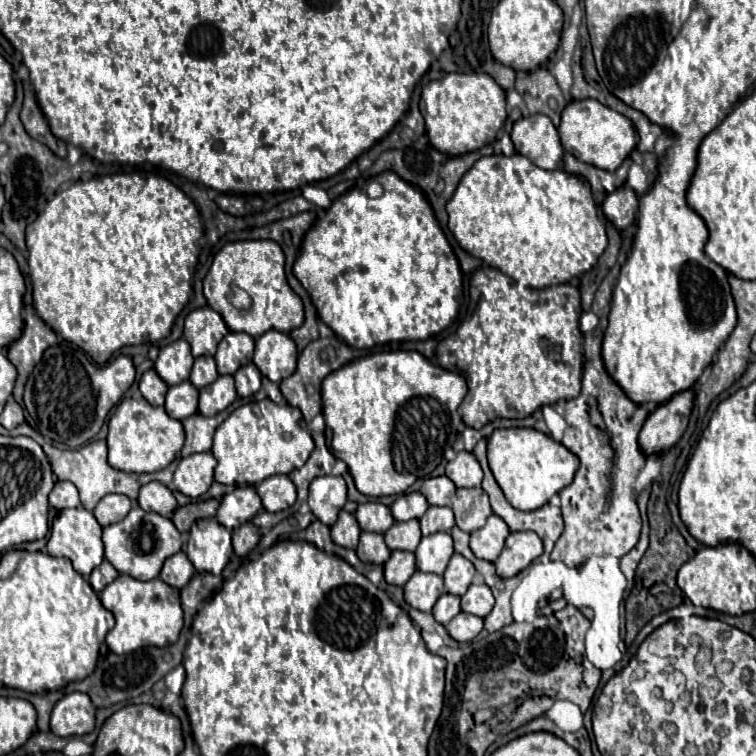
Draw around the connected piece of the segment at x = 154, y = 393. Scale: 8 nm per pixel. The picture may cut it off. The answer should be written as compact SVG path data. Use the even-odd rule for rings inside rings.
M146 370L140 378L140 392L152 406L162 406L168 386L166 382L156 374L156 370Z

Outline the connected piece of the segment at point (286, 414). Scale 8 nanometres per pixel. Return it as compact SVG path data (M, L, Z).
M264 398L258 402L260 406L260 414L254 412L252 404L244 404L240 408L236 408L218 428L214 434L214 446L212 446L212 454L218 460L216 472L214 472L214 480L226 486L256 486L258 482L262 482L268 476L274 474L290 474L296 468L302 468L308 460L308 456L314 450L314 440L306 428L306 422L302 418L300 408L290 406L290 404L276 404L270 398Z

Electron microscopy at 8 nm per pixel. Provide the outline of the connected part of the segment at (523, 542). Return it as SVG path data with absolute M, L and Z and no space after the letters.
M510 532L506 544L498 556L496 574L500 578L512 578L522 572L534 558L542 554L542 540L536 532Z

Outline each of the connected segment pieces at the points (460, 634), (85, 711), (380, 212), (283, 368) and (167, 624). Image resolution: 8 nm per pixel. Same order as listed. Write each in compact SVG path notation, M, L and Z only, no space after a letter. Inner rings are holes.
M460 612L458 616L454 616L450 620L450 624L446 626L448 634L456 640L456 642L470 642L472 638L476 638L482 630L484 620L480 616L468 614L468 612Z
M70 692L60 698L50 716L50 730L56 736L82 736L94 730L94 704L84 692Z
M382 172L378 176L374 176L374 180L378 184L382 184L384 194L380 198L368 198L364 188L352 188L348 192L344 192L342 196L338 196L332 206L326 210L326 214L312 226L312 230L306 232L304 242L302 242L302 254L294 264L294 274L300 280L300 284L306 288L306 292L312 298L312 304L318 310L318 316L324 324L328 324L338 338L342 338L346 344L352 344L354 348L372 348L374 344L386 344L386 342L396 342L396 340L426 340L434 334L438 334L440 330L444 330L454 316L458 314L458 290L456 286L460 286L462 282L462 274L460 274L460 264L434 216L432 206L428 204L426 196L418 190L412 188L412 184L408 184L406 180L400 180L400 176L396 176L394 172Z
M268 330L256 338L254 364L272 382L280 382L296 370L296 356L296 344L284 332Z
M120 574L112 584L100 592L100 600L106 610L116 618L116 626L108 632L106 644L112 652L124 654L142 646L164 646L176 642L182 628L182 608L178 590L164 584L160 578L136 580L128 574Z

